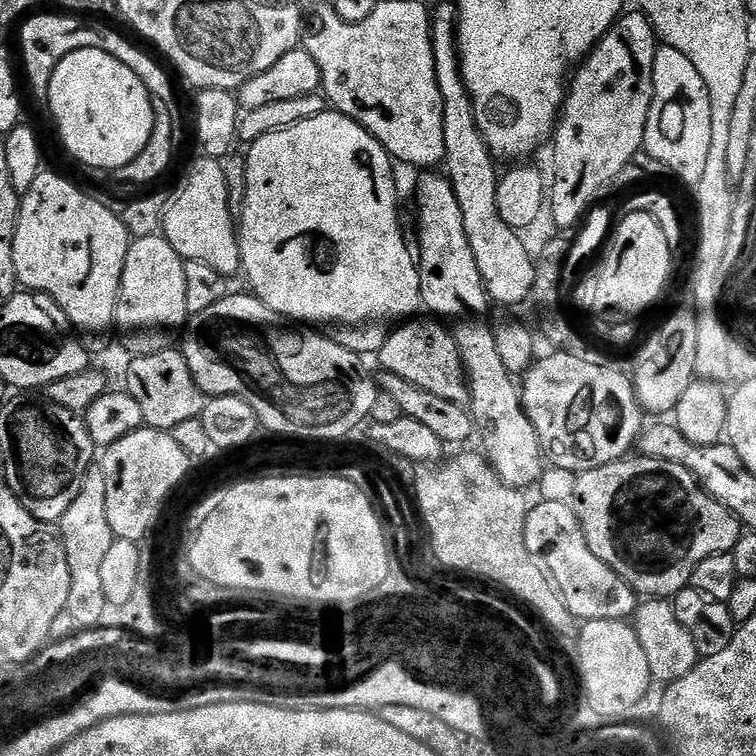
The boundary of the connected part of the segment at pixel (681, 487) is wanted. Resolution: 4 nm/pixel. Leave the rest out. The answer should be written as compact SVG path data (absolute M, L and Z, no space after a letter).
M640 456L615 460L577 475L571 503L586 534L586 542L594 554L610 567L637 593L648 598L671 598L692 583L694 570L705 558L714 554L731 552L742 535L742 525L737 516L701 488L700 483L674 462L662 462Z

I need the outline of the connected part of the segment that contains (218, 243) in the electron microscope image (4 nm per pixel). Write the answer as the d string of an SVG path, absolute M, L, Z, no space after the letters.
M199 158L188 168L180 189L169 199L162 235L182 259L206 262L218 274L232 278L241 271L238 224L230 214L226 176L219 159Z

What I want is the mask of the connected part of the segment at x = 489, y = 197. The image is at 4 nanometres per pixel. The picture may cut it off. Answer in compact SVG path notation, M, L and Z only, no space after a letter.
M440 4L434 8L431 17L434 70L438 78L438 94L442 94L444 103L442 138L446 138L446 150L442 168L454 186L454 194L458 194L458 206L462 206L462 218L466 222L466 238L470 238L478 270L484 279L484 289L495 303L497 300L500 304L520 304L531 297L538 264L526 254L516 229L511 228L498 214L501 173L496 172L497 161L480 133L470 90L466 90L466 82L462 78L457 5Z

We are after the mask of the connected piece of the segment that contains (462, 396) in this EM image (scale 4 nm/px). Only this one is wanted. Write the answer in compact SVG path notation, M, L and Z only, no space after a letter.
M432 318L420 319L401 323L395 330L389 331L378 353L381 369L398 374L398 378L406 378L406 382L414 382L414 386L422 386L422 390L430 390L430 394L438 394L438 398L467 405L468 378L464 375L464 363L456 340L443 323Z

